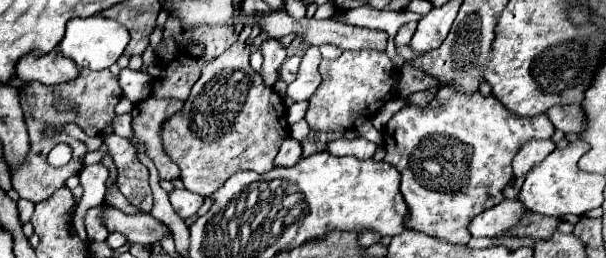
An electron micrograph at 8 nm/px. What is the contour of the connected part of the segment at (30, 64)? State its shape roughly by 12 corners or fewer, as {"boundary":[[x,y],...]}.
{"boundary":[[58,49],[26,53],[16,63],[22,81],[56,85],[78,77]]}

